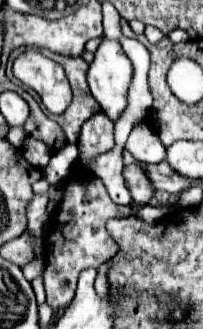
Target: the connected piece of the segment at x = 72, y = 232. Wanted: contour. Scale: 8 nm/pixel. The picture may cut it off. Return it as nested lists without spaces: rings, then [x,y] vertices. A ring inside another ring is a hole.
[[[97,177],[84,180],[69,180],[66,184],[63,201],[59,203],[53,221],[47,225],[45,237],[45,275],[43,285],[47,293],[47,305],[57,311],[71,303],[77,287],[79,273],[89,267],[99,267],[103,261],[111,259],[119,245],[107,233],[105,223],[111,217],[129,217],[131,205],[117,205],[107,195],[103,181]]]

